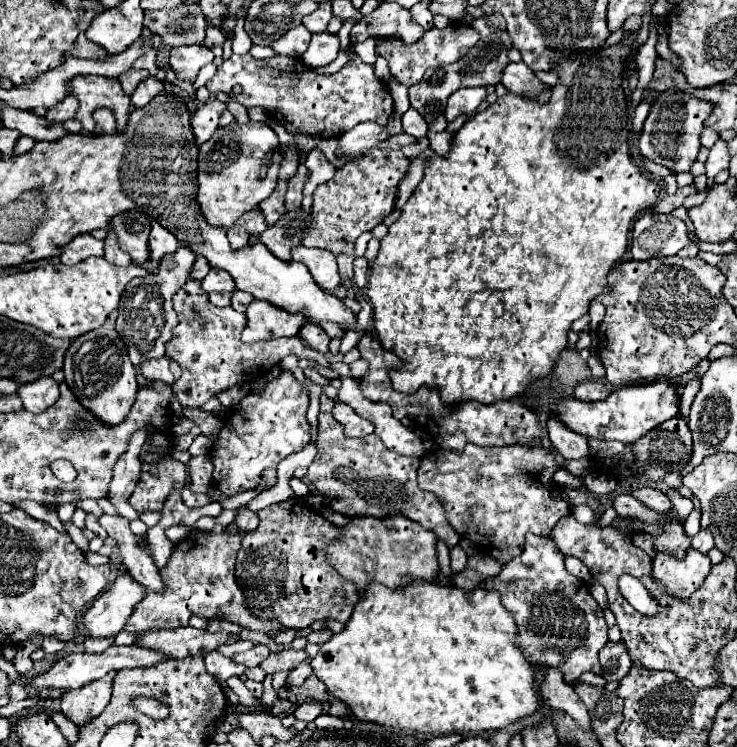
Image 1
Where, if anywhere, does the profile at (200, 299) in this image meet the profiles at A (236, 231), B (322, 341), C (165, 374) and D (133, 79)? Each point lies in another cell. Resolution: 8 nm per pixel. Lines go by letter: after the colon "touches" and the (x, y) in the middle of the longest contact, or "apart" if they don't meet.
A: apart
B: touches (309, 345)
C: touches (179, 368)
D: apart

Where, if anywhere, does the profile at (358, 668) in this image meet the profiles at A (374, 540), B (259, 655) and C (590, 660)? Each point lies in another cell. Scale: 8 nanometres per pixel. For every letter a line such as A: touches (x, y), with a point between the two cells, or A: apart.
A: touches (396, 588)
B: apart
C: touches (514, 621)

